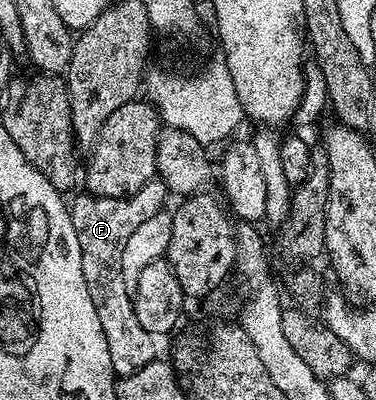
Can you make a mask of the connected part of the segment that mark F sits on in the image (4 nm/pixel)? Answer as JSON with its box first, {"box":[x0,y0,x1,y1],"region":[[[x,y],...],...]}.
{"box":[69,180,169,378],"region":[[[152,180],[128,198],[99,198],[96,194],[79,193],[74,195],[75,199],[70,199],[69,209],[77,232],[77,244],[81,244],[81,272],[85,272],[89,297],[93,300],[93,308],[97,308],[101,332],[105,332],[105,344],[109,344],[113,372],[119,378],[127,378],[137,372],[137,368],[145,368],[145,364],[156,361],[157,338],[145,332],[137,320],[132,291],[125,288],[121,276],[121,248],[125,248],[125,240],[133,236],[133,231],[142,222],[164,209],[163,201],[169,198],[169,191],[162,180]]]}

